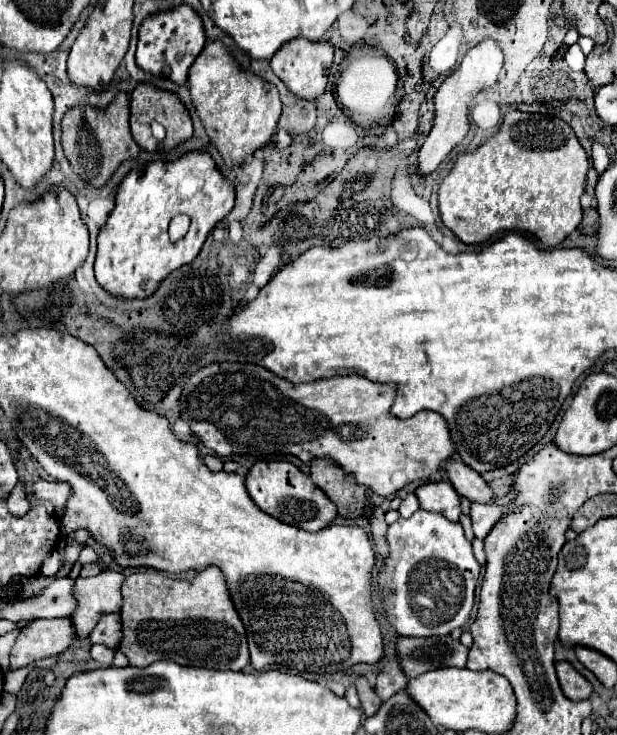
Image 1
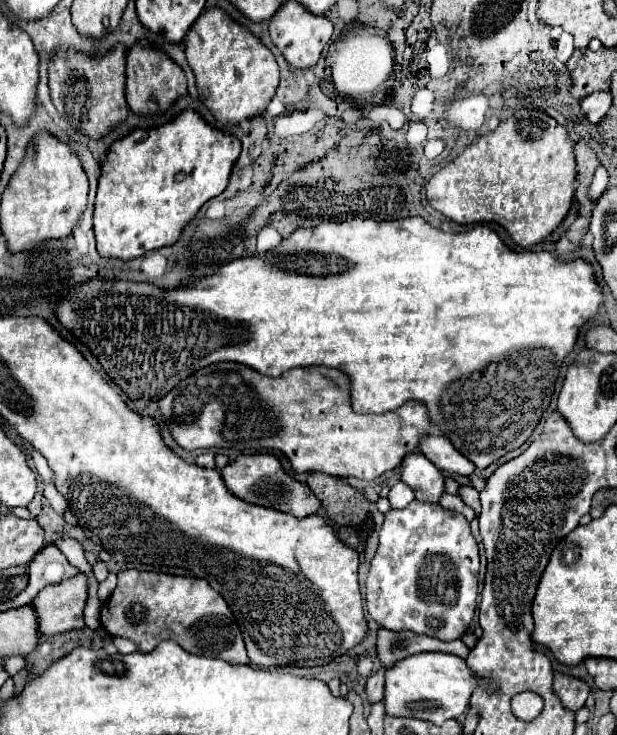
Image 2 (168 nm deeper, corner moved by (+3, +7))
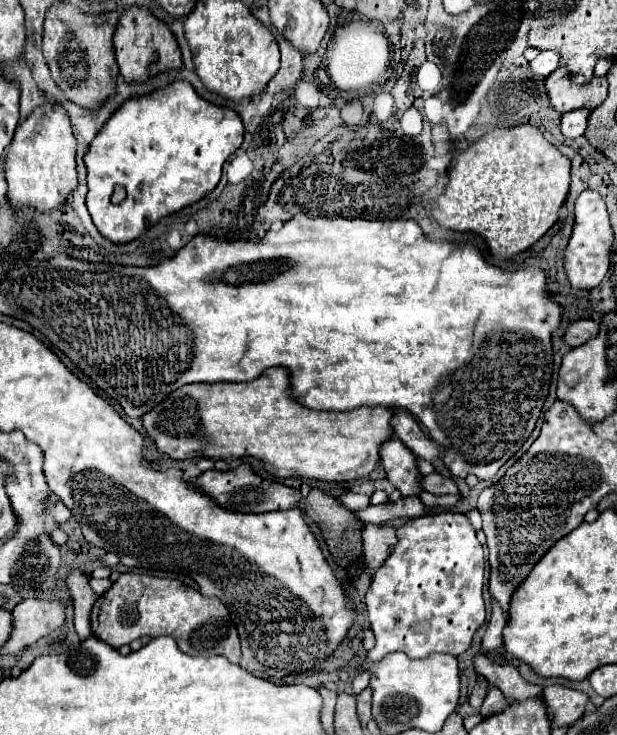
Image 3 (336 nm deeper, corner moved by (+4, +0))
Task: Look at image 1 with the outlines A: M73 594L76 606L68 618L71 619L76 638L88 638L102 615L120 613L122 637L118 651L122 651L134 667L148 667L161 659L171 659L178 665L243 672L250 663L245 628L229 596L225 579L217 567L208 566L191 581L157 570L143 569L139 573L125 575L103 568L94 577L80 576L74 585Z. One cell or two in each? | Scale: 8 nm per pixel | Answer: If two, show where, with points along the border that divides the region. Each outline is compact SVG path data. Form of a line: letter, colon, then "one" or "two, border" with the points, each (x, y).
A: two, border (126, 575), (119, 587), (121, 595), (120, 612)

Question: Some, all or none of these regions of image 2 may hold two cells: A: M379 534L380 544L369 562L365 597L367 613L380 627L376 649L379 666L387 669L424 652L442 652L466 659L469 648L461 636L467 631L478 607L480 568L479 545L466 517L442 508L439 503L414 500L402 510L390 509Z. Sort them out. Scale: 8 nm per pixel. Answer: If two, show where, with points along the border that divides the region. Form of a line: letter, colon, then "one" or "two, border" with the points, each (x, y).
A: two, border (380, 628), (410, 630), (414, 633), (431, 635), (445, 640), (460, 639)

